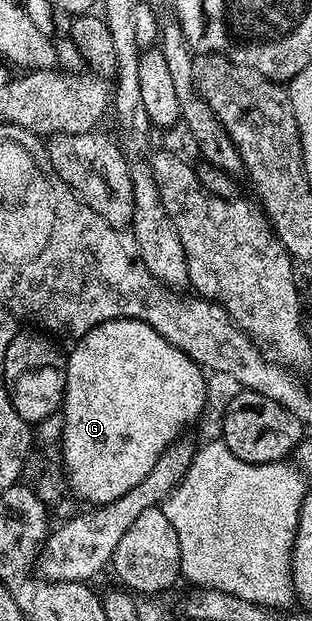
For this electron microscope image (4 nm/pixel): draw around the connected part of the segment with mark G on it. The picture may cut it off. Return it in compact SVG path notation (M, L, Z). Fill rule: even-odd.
M138 319L107 321L103 325L91 329L86 335L80 336L74 343L77 344L74 345L73 352L69 351L67 355L68 367L66 369L66 389L63 404L65 427L60 428L61 459L65 463L65 476L69 478L69 491L72 494L77 494L81 499L86 499L89 502L86 504L100 505L123 497L123 493L135 489L135 485L139 485L139 481L143 481L143 477L147 477L147 473L151 473L151 469L155 469L155 463L159 461L163 452L178 442L184 436L181 434L204 413L205 398L209 395L209 387L205 384L206 372L194 359L187 357L185 351L180 351L178 347L171 345L171 341L159 337L159 333L155 333L155 329L151 329L151 325Z

